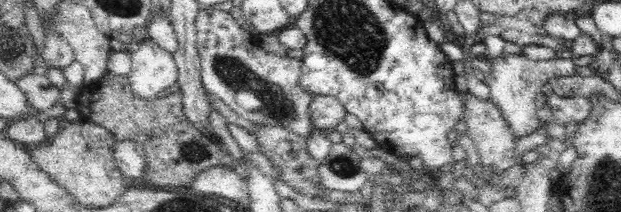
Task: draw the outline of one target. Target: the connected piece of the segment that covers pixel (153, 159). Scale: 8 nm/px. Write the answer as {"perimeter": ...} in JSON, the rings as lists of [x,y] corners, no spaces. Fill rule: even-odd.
{"perimeter":[[[108,71],[100,81],[86,86],[78,93],[76,110],[83,121],[93,122],[106,128],[116,140],[132,140],[140,144],[151,168],[143,176],[152,187],[187,186],[207,168],[227,168],[235,164],[225,145],[195,128],[184,115],[182,96],[179,93],[157,98],[149,105],[139,101],[133,92],[127,76]]]}

